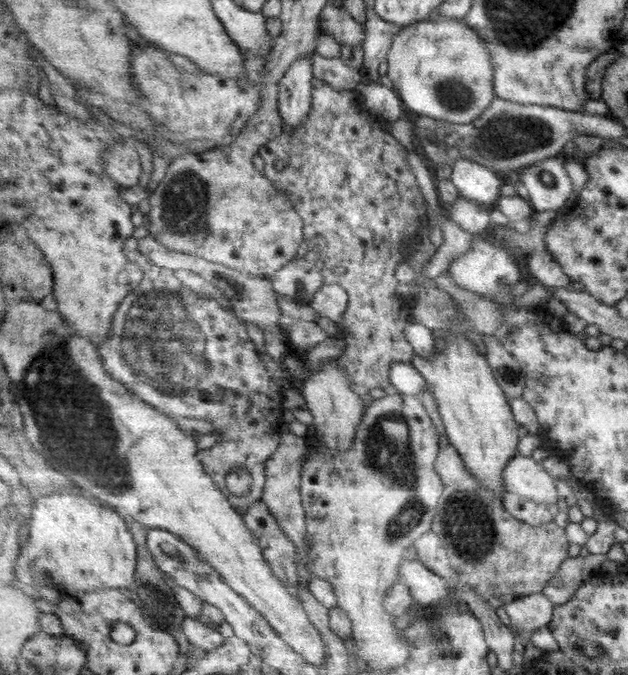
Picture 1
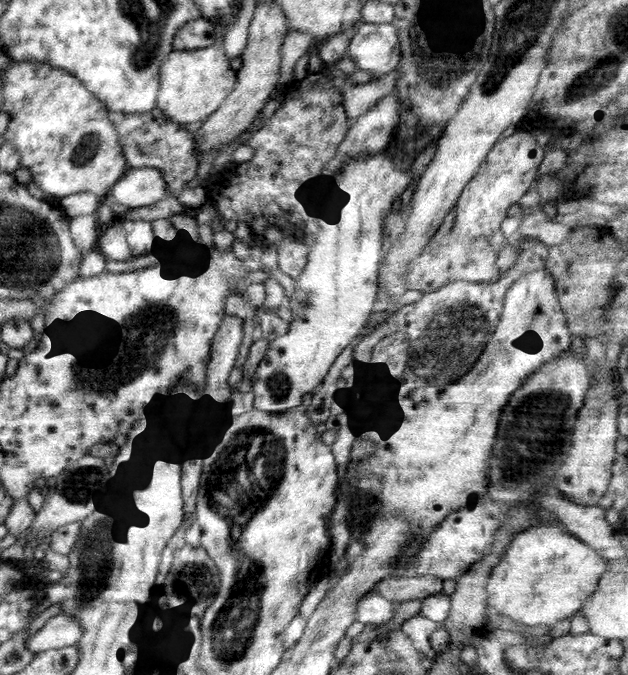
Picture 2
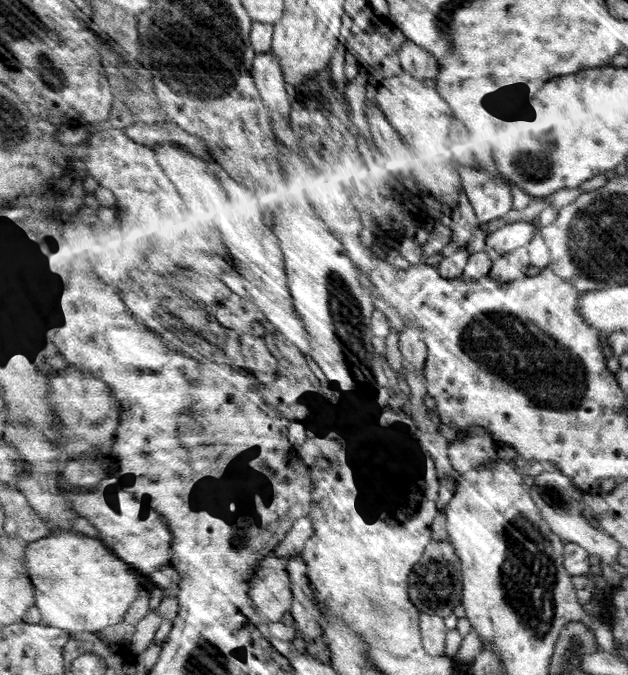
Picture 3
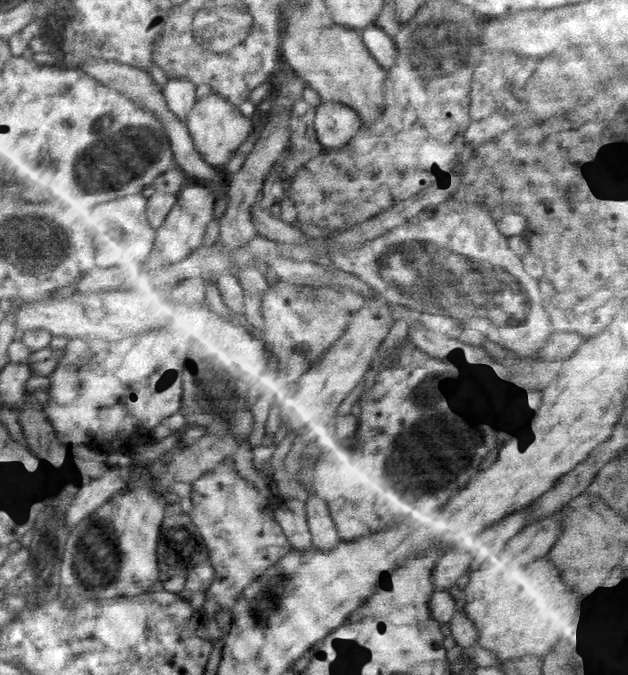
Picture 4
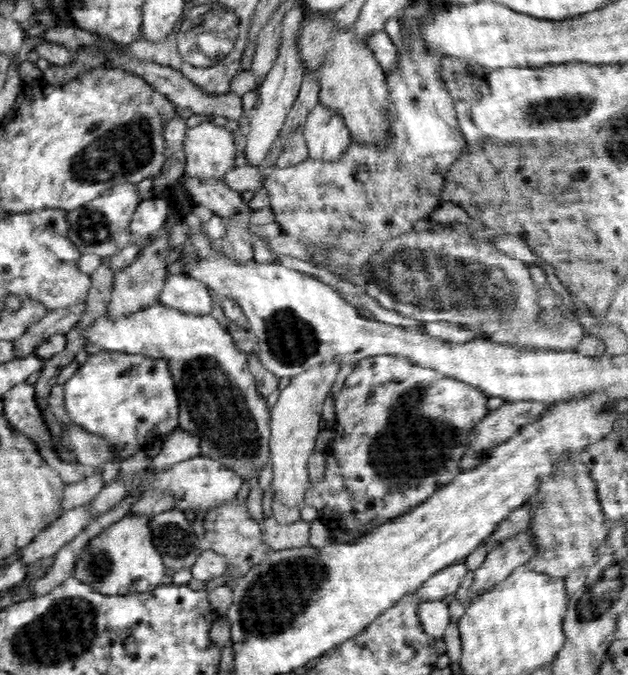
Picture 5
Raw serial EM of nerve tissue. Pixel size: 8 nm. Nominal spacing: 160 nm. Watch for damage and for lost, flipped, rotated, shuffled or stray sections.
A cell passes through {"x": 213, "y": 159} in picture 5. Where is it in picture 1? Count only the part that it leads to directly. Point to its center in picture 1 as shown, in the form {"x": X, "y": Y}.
{"x": 443, "y": 70}

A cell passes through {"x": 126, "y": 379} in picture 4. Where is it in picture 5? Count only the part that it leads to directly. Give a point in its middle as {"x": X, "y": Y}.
{"x": 126, "y": 400}

